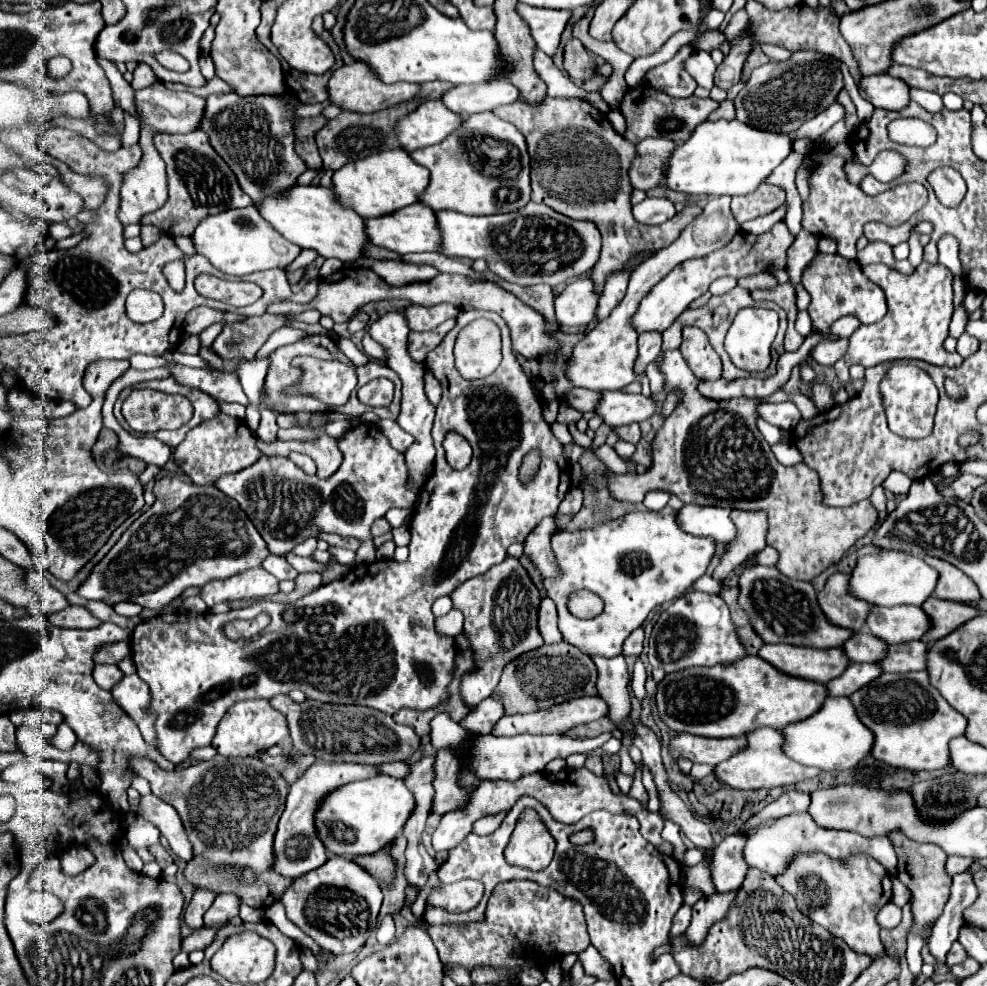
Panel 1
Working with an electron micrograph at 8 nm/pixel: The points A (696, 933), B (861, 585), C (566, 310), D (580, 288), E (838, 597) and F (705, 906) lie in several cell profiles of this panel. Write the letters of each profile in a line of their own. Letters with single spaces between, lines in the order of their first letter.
A F
B
C D
E

